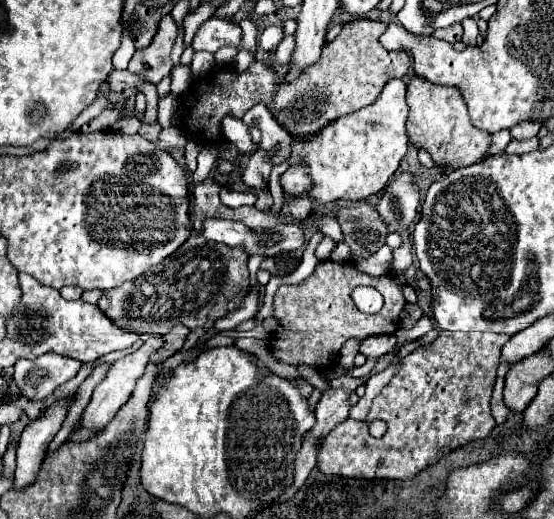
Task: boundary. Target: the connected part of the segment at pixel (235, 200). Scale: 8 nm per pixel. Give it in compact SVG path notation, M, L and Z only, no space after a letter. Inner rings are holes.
M222 187L220 191L220 199L224 205L228 207L242 207L242 205L252 205L256 201L254 193L240 193L240 191L228 191L226 187Z

